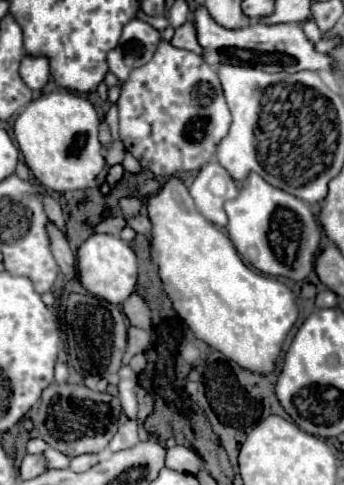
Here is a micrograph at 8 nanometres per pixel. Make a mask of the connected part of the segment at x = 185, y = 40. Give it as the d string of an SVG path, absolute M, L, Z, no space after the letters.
M189 19L183 27L175 29L175 35L173 35L173 41L171 41L173 47L179 47L179 49L187 49L187 51L193 51L193 53L203 53L203 47L199 45L197 41L197 31L195 31L195 23L193 19Z

